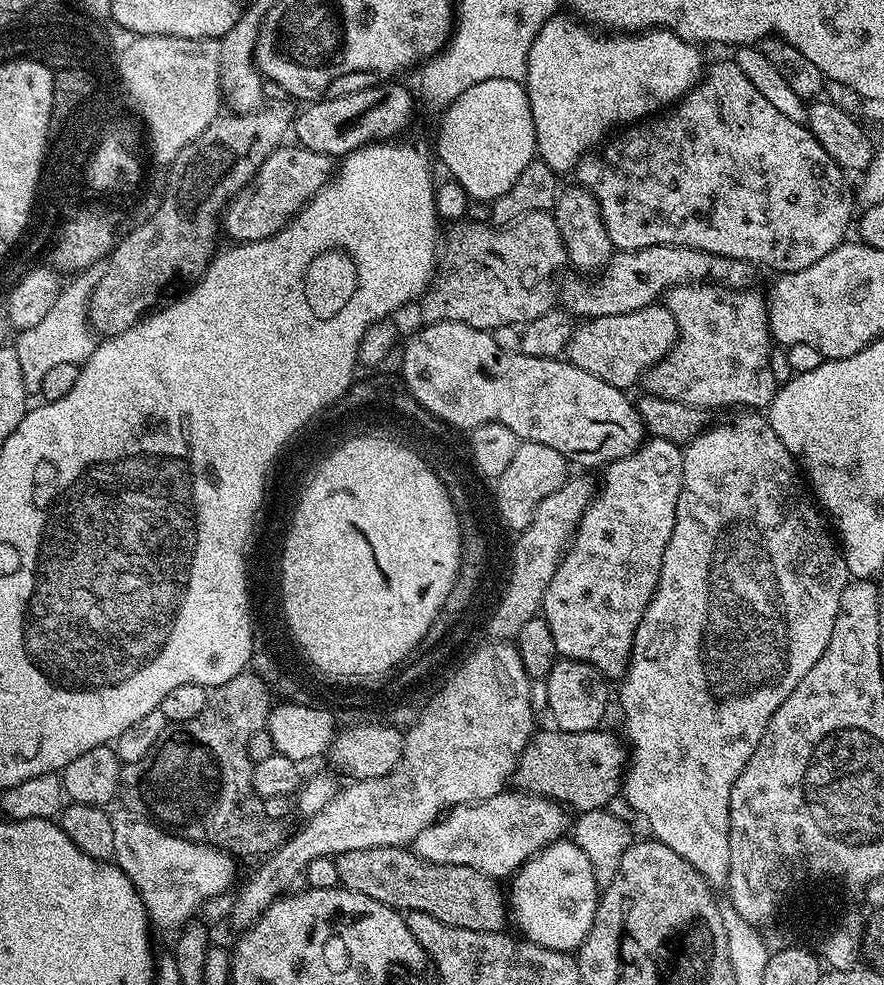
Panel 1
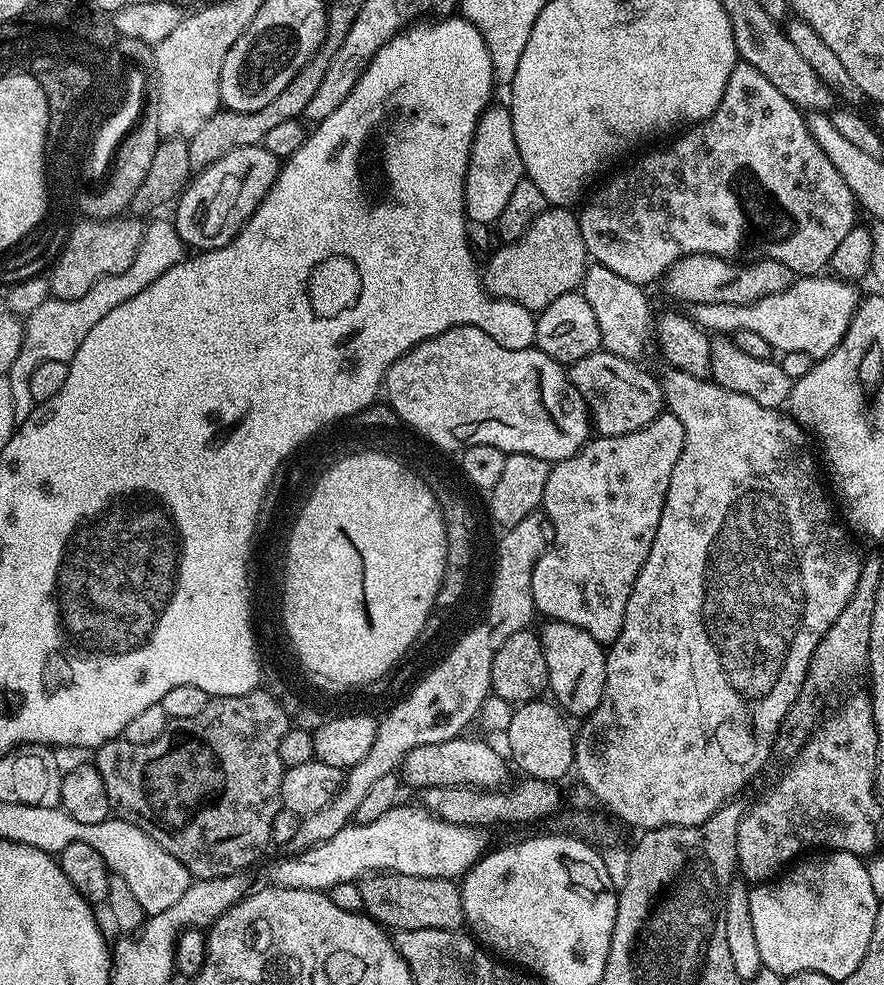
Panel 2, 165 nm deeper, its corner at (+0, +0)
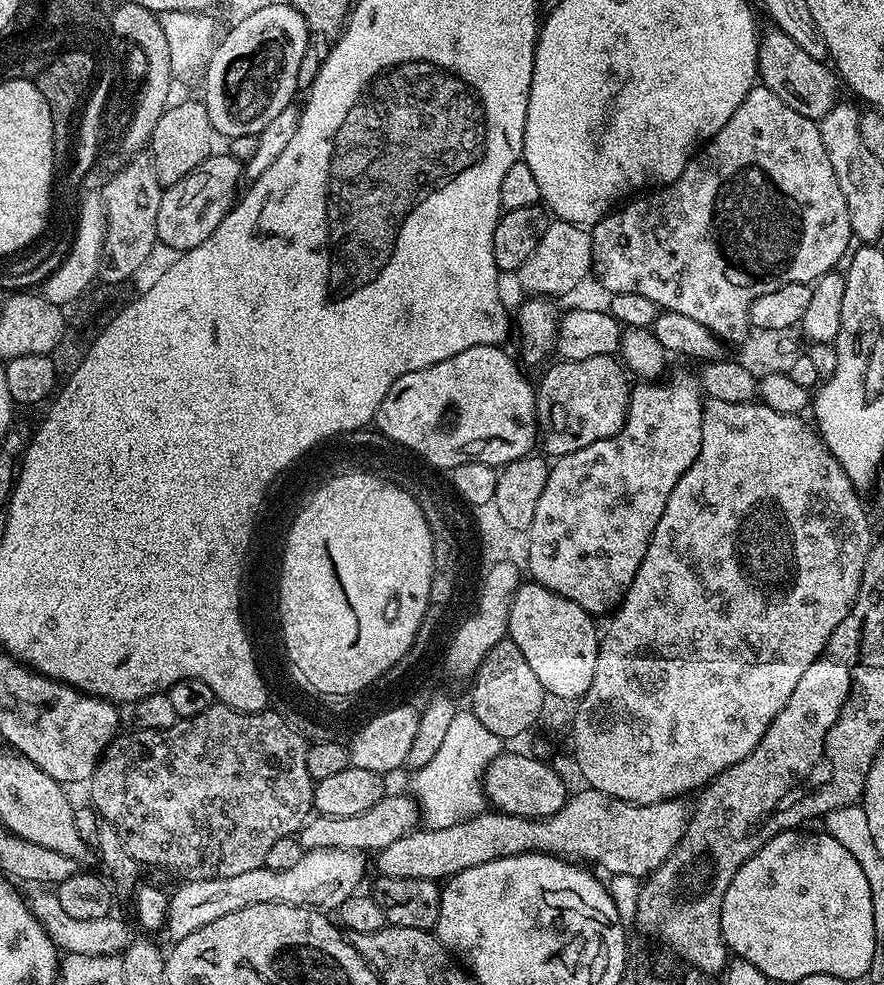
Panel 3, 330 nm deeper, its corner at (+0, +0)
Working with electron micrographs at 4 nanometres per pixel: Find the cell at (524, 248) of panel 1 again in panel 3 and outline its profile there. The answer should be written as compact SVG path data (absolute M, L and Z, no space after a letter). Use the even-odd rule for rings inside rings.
M553 219L548 225L542 242L534 246L534 254L522 262L518 279L522 287L536 298L567 297L570 290L582 278L592 272L592 233L587 227L571 224L565 220Z

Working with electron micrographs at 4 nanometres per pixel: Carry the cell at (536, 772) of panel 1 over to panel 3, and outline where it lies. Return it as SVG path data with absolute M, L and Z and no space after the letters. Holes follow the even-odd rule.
M385 794L370 810L362 810L362 814L350 814L350 818L341 816L313 815L308 823L300 829L298 839L305 850L313 848L341 848L365 854L380 852L390 842L398 842L407 832L413 831L418 824L418 805L411 795L392 796Z

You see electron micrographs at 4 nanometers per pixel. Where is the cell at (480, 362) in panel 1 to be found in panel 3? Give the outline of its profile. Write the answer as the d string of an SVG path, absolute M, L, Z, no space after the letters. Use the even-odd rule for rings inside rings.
M494 344L470 346L470 350L454 354L454 358L402 374L402 378L390 386L386 398L382 398L382 406L378 406L376 411L374 424L379 434L409 453L417 452L422 459L429 460L436 470L453 468L458 466L458 462L486 462L503 466L529 455L535 449L532 447L538 444L536 388L533 381L532 384L528 381L517 357L507 356L504 350Z

